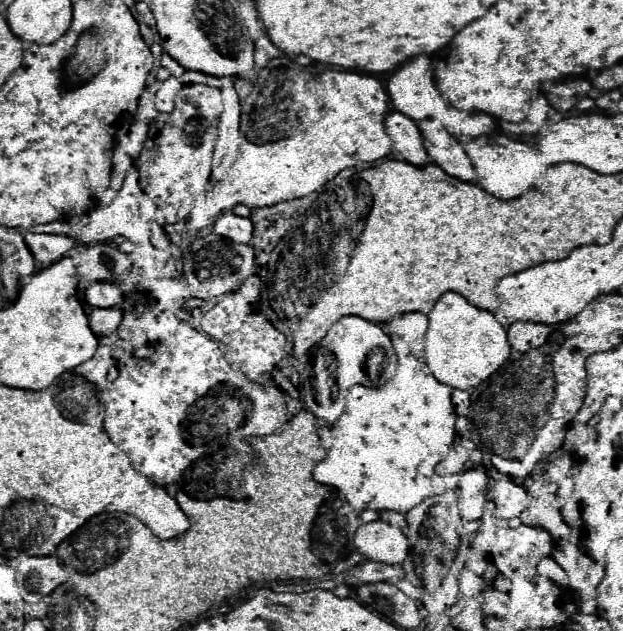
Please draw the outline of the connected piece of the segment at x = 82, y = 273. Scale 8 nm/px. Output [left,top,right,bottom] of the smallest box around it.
[73,244,133,284]

